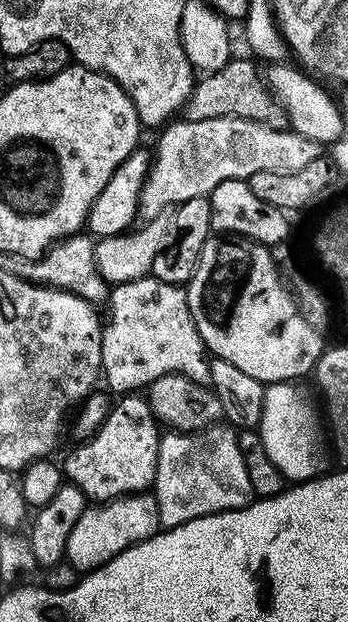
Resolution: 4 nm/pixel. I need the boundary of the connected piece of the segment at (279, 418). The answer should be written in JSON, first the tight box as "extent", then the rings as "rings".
{"extent":[259,382,327,482],"rings":[[[286,382],[283,384],[270,384],[265,389],[265,408],[262,410],[259,431],[263,438],[263,447],[275,466],[279,466],[281,473],[285,475],[286,481],[300,482],[311,480],[314,476],[320,476],[326,471],[325,468],[325,444],[327,448],[327,436],[321,433],[323,428],[323,416],[313,405],[313,400],[301,389],[302,385],[297,382]]]}

